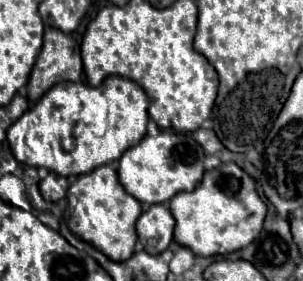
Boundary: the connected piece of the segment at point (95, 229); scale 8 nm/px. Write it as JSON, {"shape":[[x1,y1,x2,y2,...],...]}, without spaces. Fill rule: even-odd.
{"shape":[[100,165,94,171,76,177,68,189,68,207,64,211,64,221,68,229,94,245,112,261,126,261,136,251,136,219,142,215,142,205,138,199,128,195,118,181,116,171,110,165]]}

